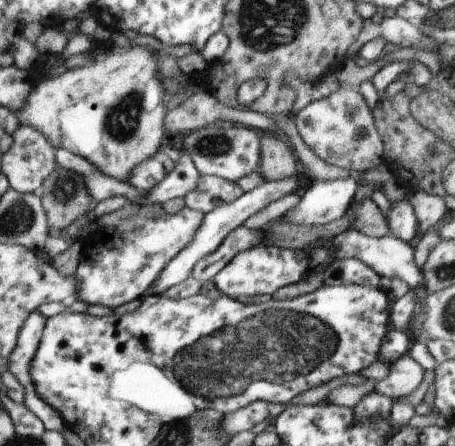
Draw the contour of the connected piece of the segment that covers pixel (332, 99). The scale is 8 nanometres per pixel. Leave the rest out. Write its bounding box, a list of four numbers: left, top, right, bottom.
[294,85,384,173]

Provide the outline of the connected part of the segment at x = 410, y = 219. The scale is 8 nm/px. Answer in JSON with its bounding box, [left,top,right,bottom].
[388,197,418,245]

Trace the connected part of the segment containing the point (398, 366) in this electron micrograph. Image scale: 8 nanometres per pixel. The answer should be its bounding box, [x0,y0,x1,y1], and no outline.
[375,355,424,400]

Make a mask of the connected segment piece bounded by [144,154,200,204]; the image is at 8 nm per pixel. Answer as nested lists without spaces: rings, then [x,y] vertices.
[[[181,154],[174,169],[166,175],[166,178],[154,186],[153,190],[144,193],[146,204],[162,204],[170,198],[185,197],[198,186],[200,173],[189,155]]]

